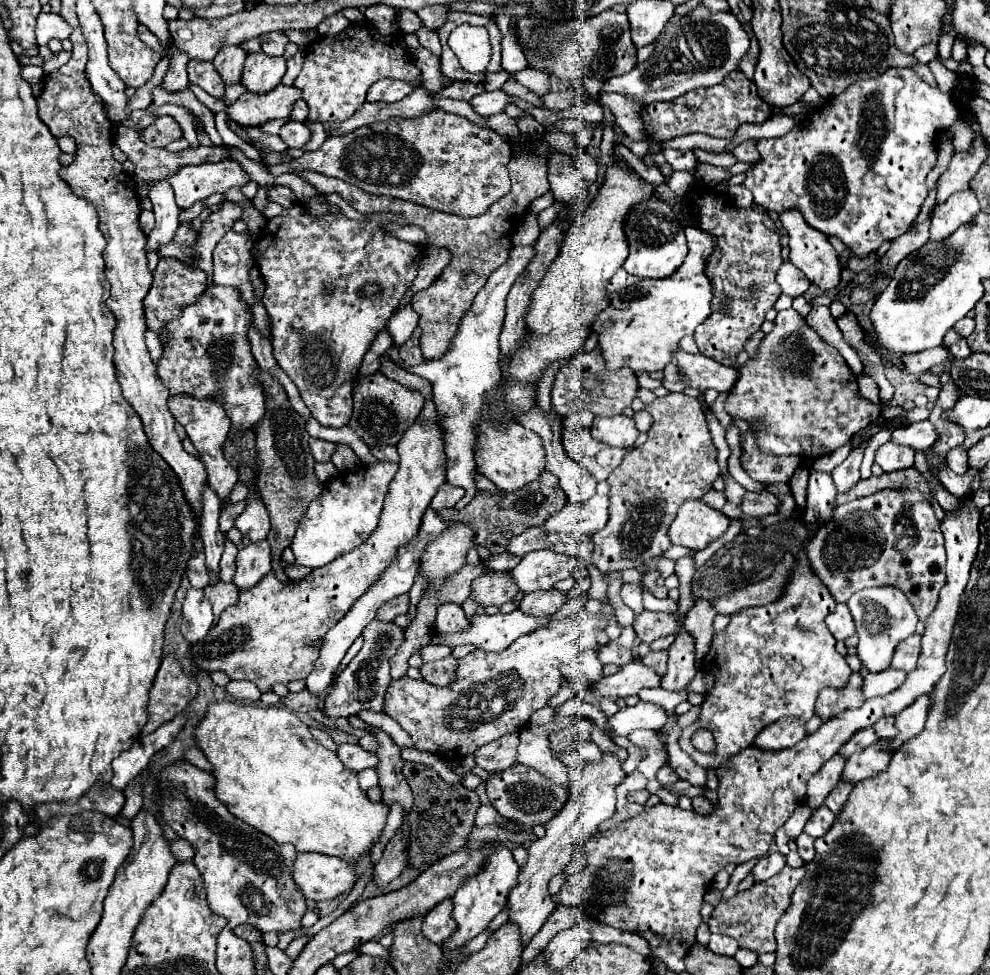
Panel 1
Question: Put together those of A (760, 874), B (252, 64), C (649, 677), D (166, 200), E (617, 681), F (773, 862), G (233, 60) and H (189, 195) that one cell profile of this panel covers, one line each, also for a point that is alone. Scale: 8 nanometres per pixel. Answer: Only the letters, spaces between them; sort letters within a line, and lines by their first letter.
A F
B
C E
D
G
H

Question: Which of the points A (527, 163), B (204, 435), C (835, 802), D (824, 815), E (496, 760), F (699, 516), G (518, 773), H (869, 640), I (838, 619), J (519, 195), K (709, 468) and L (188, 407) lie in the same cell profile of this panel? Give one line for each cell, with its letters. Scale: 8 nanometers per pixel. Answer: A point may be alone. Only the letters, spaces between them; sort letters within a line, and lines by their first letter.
A J
B L
C
D
E
F
G
H
I
K

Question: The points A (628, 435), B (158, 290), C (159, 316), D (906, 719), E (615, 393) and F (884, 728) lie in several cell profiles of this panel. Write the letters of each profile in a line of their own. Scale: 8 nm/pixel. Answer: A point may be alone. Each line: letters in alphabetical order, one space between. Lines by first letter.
A
B C
D
E
F

